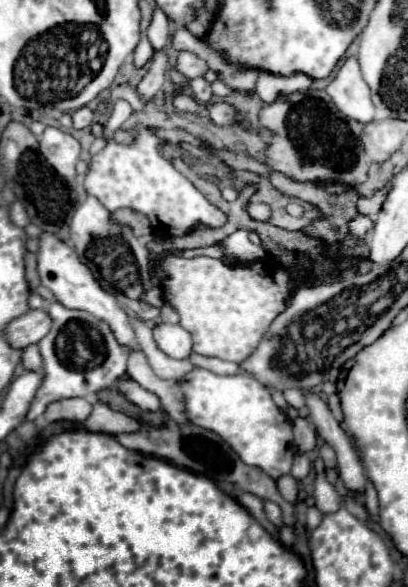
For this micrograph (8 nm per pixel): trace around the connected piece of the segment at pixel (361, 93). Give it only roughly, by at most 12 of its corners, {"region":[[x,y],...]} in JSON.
{"region":[[356,56],[342,62],[326,94],[342,114],[374,120],[370,86]]}

